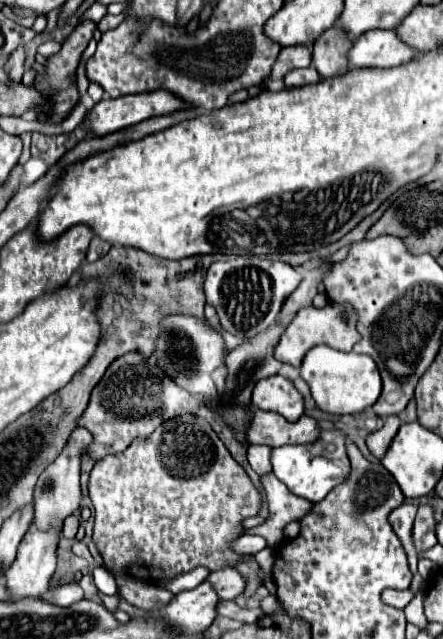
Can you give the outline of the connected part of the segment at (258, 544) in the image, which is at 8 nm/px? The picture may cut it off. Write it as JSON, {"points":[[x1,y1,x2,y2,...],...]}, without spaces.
{"points":[[243,534,239,540,233,542,233,552,237,552,237,554,257,554,257,552,263,550,265,546,267,546,265,538]]}

